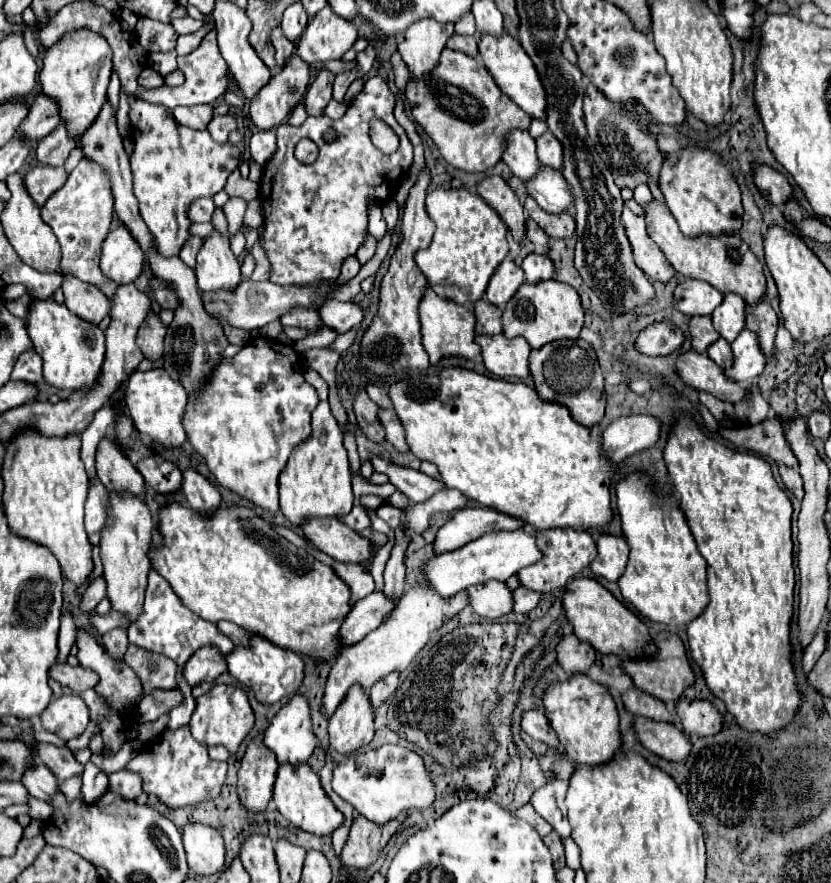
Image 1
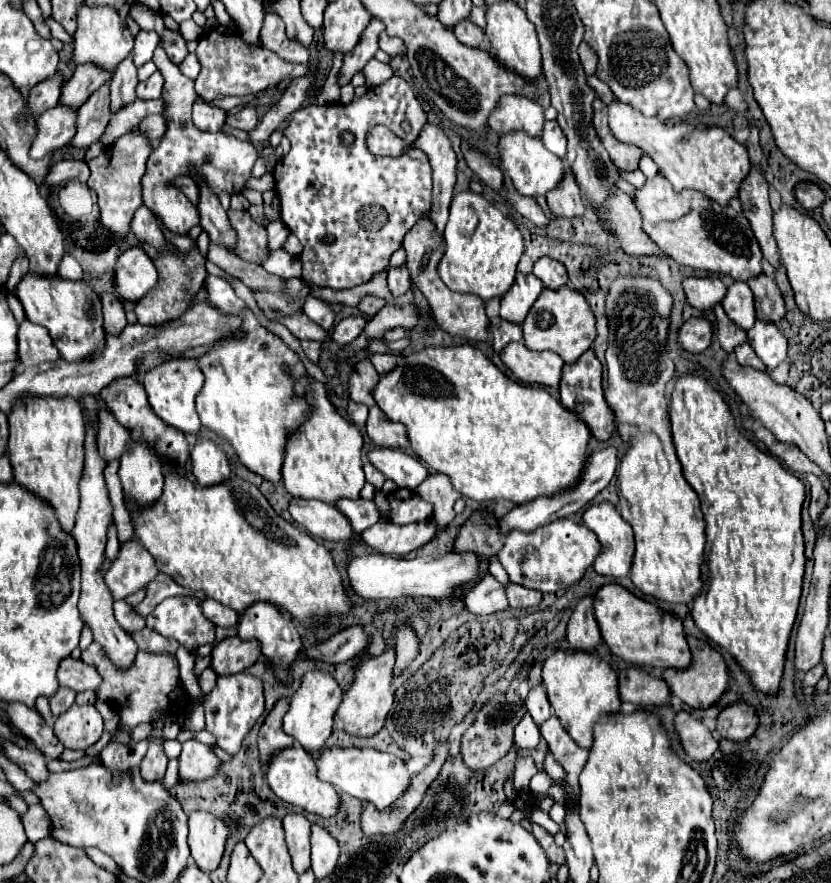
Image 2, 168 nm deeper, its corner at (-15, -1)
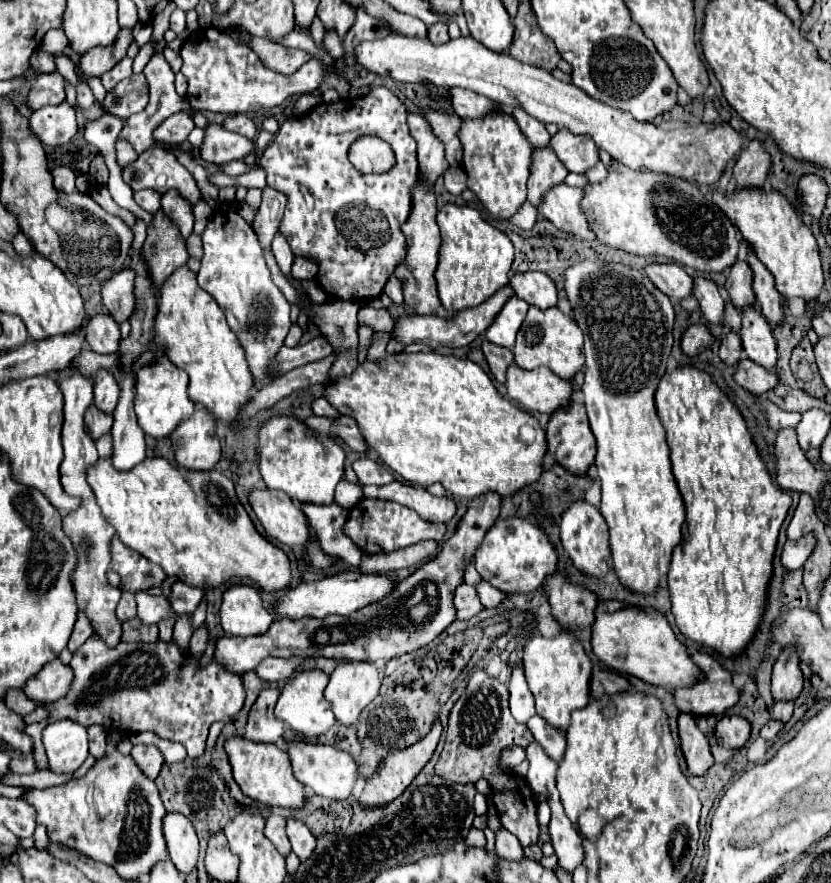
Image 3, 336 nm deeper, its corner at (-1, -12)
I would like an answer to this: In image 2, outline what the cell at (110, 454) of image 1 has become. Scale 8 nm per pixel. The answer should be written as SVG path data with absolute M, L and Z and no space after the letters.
M100 411L100 429L98 429L98 453L100 457L110 463L110 461L120 461L124 455L128 443L130 443L130 433L124 429L108 411Z

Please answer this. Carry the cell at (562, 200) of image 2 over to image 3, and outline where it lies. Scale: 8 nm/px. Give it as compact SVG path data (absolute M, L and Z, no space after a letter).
M532 148L532 164L530 164L530 178L528 178L528 200L538 206L538 200L554 186L564 182L568 170L558 160L556 152L546 148Z

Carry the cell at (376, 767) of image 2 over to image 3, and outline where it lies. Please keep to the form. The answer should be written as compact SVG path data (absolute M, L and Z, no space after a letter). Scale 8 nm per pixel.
M302 738L288 740L286 746L288 746L286 752L288 752L292 768L294 768L294 776L304 786L312 788L320 796L334 798L334 800L346 800L352 794L352 782L356 782L356 778L358 778L358 766L348 752L328 746L328 744L306 742Z

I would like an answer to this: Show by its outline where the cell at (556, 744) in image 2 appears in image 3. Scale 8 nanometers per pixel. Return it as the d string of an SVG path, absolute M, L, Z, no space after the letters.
M538 714L528 720L528 728L530 728L530 732L534 734L534 740L546 750L546 754L550 754L552 760L560 762L562 752L564 752L564 748L566 748L566 738L564 738L562 730L550 726L550 724L548 724L546 720L542 720Z

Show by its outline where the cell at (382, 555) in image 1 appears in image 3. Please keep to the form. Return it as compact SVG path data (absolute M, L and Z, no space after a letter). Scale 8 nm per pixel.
M340 662L330 674L324 696L332 702L336 720L352 726L362 708L374 700L380 690L380 674L370 662Z

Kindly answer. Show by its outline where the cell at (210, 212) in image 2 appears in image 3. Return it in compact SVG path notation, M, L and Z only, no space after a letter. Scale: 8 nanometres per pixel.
M158 146L144 150L136 162L122 166L122 180L132 190L150 188L164 194L168 188L176 188L192 204L200 200L200 190L192 174L176 160L172 152Z

